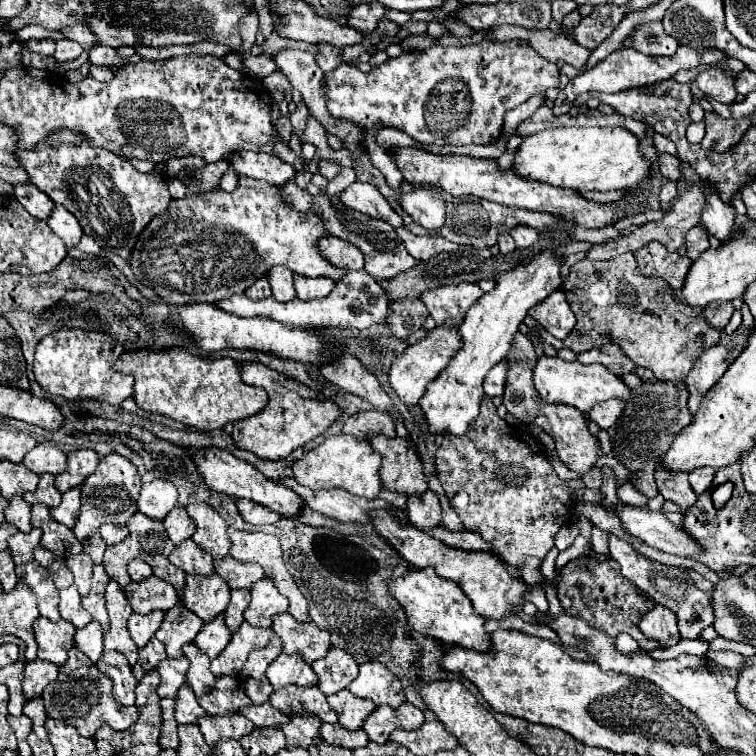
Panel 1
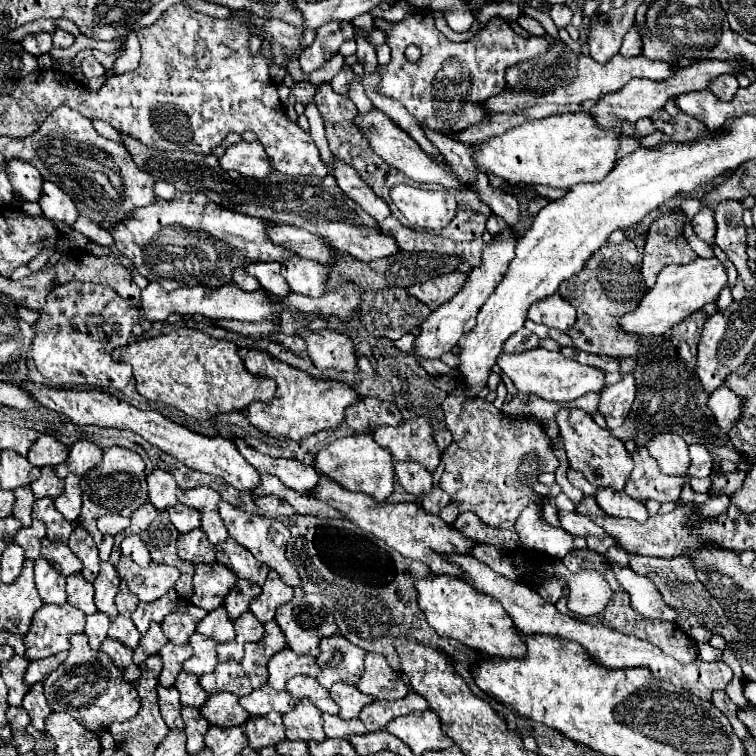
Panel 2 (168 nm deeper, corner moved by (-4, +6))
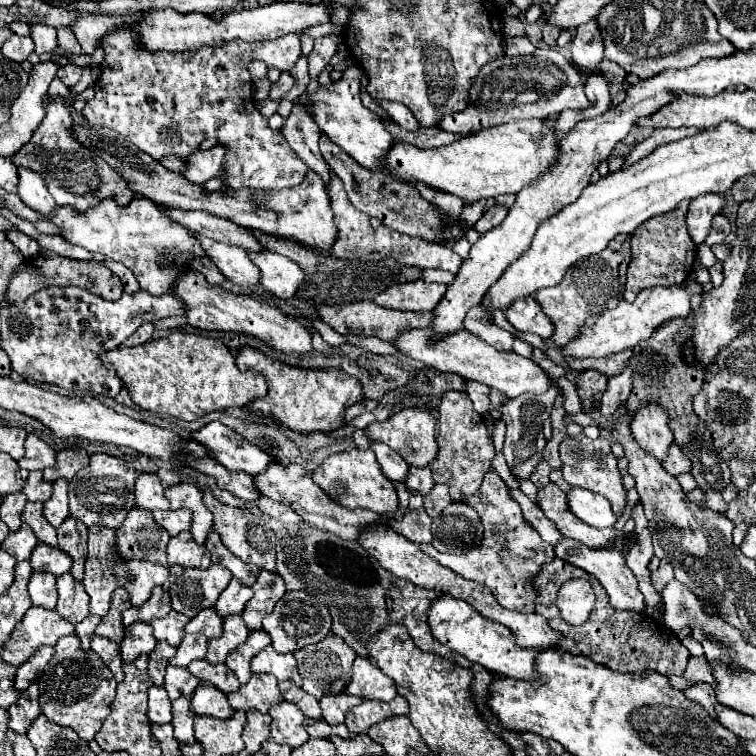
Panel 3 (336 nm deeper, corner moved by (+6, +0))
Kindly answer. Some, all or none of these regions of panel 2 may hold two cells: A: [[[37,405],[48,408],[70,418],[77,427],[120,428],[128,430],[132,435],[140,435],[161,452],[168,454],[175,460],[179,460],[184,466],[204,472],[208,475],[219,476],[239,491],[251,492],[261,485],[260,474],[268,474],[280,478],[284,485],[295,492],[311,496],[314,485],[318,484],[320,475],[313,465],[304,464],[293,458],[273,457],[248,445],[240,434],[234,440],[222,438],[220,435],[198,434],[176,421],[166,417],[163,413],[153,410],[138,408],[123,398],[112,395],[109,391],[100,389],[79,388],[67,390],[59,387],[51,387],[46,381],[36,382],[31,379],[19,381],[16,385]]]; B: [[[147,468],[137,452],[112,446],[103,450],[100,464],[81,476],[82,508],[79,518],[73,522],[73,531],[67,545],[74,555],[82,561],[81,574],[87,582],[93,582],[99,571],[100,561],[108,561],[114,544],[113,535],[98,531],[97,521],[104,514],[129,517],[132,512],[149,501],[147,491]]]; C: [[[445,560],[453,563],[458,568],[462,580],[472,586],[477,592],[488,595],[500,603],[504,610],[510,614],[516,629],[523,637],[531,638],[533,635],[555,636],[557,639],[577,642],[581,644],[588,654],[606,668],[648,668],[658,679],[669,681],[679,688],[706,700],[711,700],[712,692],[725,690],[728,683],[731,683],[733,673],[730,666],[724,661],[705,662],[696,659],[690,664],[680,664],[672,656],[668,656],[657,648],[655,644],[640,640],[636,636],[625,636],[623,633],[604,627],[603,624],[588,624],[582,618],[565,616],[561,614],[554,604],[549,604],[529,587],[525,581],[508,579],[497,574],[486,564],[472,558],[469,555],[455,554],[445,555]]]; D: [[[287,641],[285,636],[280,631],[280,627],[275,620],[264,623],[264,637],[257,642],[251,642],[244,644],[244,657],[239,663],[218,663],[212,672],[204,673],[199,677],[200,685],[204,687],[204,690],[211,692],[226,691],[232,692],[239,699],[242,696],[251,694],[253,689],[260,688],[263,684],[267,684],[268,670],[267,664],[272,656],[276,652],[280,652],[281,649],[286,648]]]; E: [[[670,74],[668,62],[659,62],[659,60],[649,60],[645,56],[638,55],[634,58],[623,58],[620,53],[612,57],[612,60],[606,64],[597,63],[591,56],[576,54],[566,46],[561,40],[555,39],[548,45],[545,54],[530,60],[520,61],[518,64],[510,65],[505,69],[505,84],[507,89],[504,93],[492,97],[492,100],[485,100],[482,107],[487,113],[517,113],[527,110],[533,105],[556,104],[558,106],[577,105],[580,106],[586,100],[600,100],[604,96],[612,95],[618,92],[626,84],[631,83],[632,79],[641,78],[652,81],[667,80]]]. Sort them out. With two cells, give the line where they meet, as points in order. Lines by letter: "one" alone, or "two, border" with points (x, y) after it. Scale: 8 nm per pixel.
A: two, border (233, 440), (237, 451), (260, 473)
B: two, border (79, 518), (83, 527), (93, 538), (100, 560)
C: one
D: two, border (239, 663), (246, 676), (253, 688)
E: one

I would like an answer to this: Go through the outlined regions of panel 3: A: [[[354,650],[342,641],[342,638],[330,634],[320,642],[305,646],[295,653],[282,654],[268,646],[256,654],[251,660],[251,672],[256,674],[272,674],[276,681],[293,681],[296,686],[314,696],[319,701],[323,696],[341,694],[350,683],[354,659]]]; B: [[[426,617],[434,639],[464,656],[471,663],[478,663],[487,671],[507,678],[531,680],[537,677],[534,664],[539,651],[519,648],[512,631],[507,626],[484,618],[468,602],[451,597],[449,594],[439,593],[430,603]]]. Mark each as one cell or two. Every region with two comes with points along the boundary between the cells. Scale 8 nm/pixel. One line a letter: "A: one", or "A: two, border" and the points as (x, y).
A: two, border (294, 653), (293, 655), (302, 681), (301, 687)
B: one

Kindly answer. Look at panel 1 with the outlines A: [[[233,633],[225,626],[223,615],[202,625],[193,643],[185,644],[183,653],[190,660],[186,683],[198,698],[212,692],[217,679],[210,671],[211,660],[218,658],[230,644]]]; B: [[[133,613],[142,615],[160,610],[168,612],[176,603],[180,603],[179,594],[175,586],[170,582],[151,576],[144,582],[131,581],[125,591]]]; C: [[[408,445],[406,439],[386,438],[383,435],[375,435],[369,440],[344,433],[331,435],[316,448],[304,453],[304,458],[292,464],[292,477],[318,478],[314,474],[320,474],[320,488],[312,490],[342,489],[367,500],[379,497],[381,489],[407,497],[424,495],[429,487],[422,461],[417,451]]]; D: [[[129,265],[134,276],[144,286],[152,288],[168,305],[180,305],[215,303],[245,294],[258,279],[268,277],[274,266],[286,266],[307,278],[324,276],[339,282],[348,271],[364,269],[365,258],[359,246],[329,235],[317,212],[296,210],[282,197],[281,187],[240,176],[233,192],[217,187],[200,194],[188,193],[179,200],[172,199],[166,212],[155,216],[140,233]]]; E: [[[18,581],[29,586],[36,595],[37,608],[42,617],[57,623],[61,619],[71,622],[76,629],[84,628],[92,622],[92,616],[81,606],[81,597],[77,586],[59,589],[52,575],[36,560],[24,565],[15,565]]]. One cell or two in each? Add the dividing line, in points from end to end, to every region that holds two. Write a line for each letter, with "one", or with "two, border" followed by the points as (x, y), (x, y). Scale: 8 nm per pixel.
A: two, border (193, 644), (203, 652), (210, 661)
B: one
C: two, border (369, 440), (369, 445), (381, 458), (378, 474), (380, 485), (383, 488)
D: two, border (328, 235), (323, 236), (317, 242), (319, 251), (334, 265), (348, 270)
E: two, border (59, 589), (57, 607), (61, 618)

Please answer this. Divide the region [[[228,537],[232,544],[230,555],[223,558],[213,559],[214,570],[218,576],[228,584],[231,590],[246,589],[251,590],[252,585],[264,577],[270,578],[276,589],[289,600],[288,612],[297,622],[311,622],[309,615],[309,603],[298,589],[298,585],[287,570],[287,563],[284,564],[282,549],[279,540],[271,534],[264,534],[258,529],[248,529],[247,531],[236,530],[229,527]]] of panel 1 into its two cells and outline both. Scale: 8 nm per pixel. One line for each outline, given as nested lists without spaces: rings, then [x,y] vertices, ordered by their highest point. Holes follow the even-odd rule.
[[[229,527],[228,537],[232,544],[230,555],[238,562],[255,563],[260,565],[265,572],[265,577],[270,578],[276,589],[279,590],[282,595],[289,600],[288,612],[297,622],[308,623],[311,622],[309,615],[309,603],[298,589],[298,585],[287,570],[287,563],[284,564],[284,558],[282,558],[282,549],[279,540],[271,534],[264,534],[264,532],[258,529],[248,529],[247,531],[236,530]]]
[[[231,555],[213,559],[214,570],[228,584],[231,590],[251,590],[252,585],[265,577],[260,565],[238,562]]]

